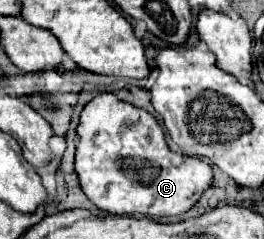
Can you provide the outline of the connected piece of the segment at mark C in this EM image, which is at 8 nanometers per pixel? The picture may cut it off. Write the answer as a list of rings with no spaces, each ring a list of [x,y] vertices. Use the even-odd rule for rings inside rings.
[[[100,92],[84,106],[76,134],[78,134],[78,146],[76,146],[74,168],[80,180],[80,188],[92,204],[96,204],[100,210],[108,214],[116,214],[116,216],[140,214],[150,218],[178,216],[184,214],[198,200],[204,188],[208,188],[208,184],[212,182],[210,164],[186,154],[172,152],[166,144],[166,136],[160,124],[156,122],[156,118],[134,104],[126,104],[118,100],[116,94],[112,92]],[[124,158],[136,158],[146,162],[122,162]]]

